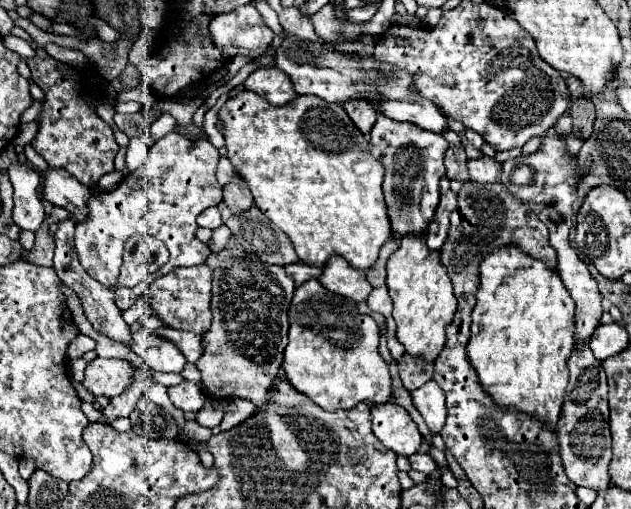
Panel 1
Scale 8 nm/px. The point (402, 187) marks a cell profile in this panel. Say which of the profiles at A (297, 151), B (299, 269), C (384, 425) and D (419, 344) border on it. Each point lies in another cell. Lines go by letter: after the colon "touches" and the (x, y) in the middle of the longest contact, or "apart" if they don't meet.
A: touches (382, 183)
B: apart
C: apart
D: touches (412, 233)

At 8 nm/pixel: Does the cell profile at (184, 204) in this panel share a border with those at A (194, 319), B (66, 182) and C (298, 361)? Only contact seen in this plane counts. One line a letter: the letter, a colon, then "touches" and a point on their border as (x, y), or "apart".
A: touches (189, 265)
B: touches (87, 207)
C: apart

